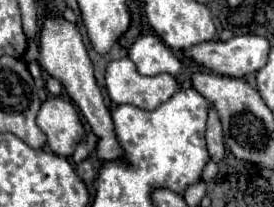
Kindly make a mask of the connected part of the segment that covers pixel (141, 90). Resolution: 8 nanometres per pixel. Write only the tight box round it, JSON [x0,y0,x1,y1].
[105,58,179,110]

